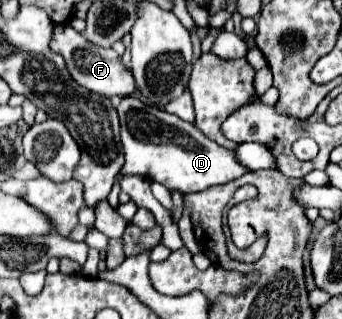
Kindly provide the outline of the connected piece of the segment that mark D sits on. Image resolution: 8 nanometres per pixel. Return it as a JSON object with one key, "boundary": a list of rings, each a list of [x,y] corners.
{"boundary":[[[123,97],[117,113],[125,151],[123,175],[141,175],[151,181],[159,181],[169,191],[187,195],[219,185],[219,177],[241,177],[249,173],[249,169],[237,161],[233,151],[217,145],[209,137],[203,137],[193,123],[187,123],[177,115],[165,113],[157,107],[145,107],[145,103],[135,97]]]}

